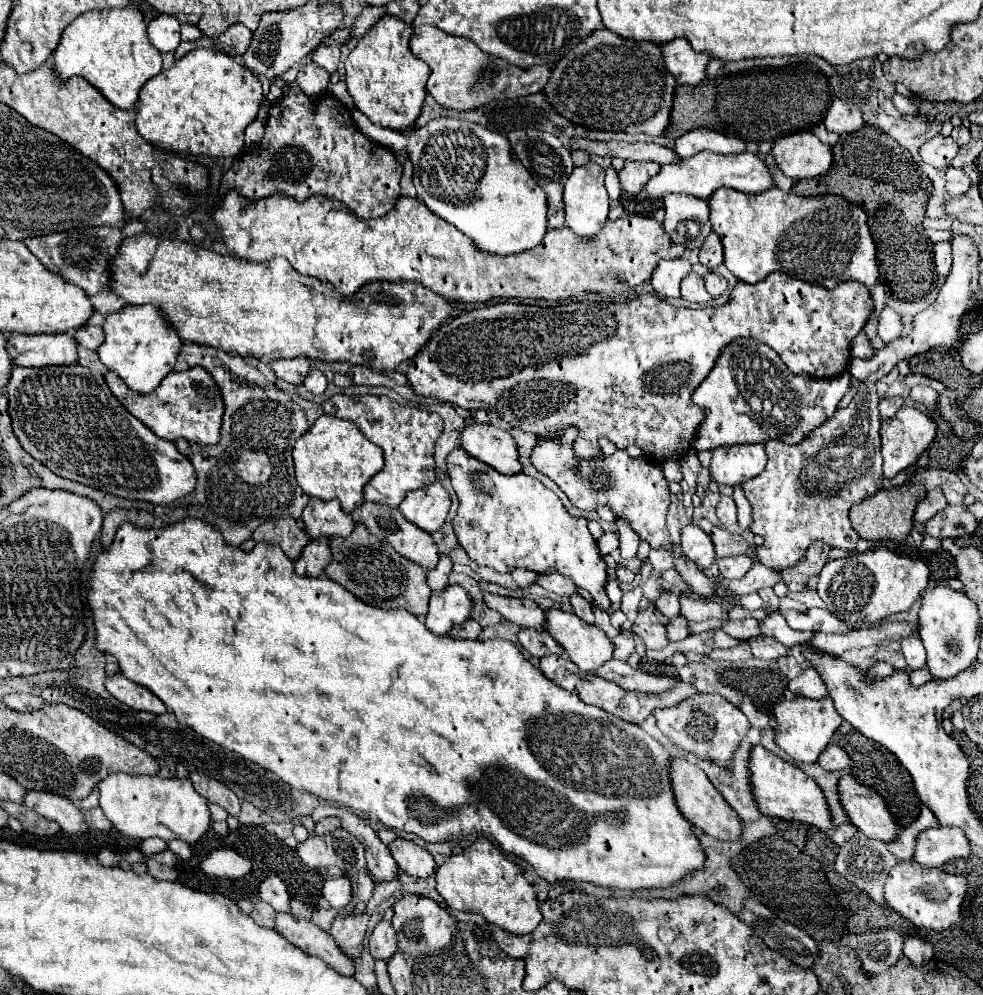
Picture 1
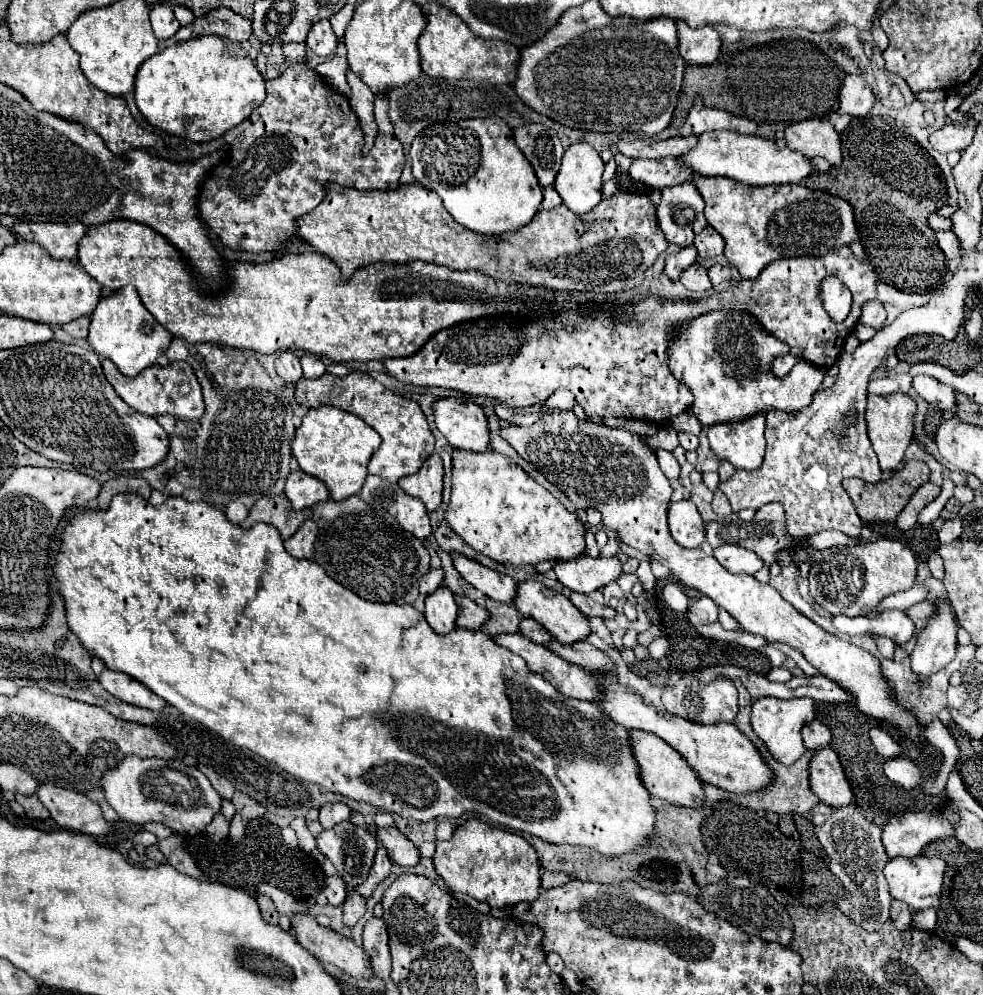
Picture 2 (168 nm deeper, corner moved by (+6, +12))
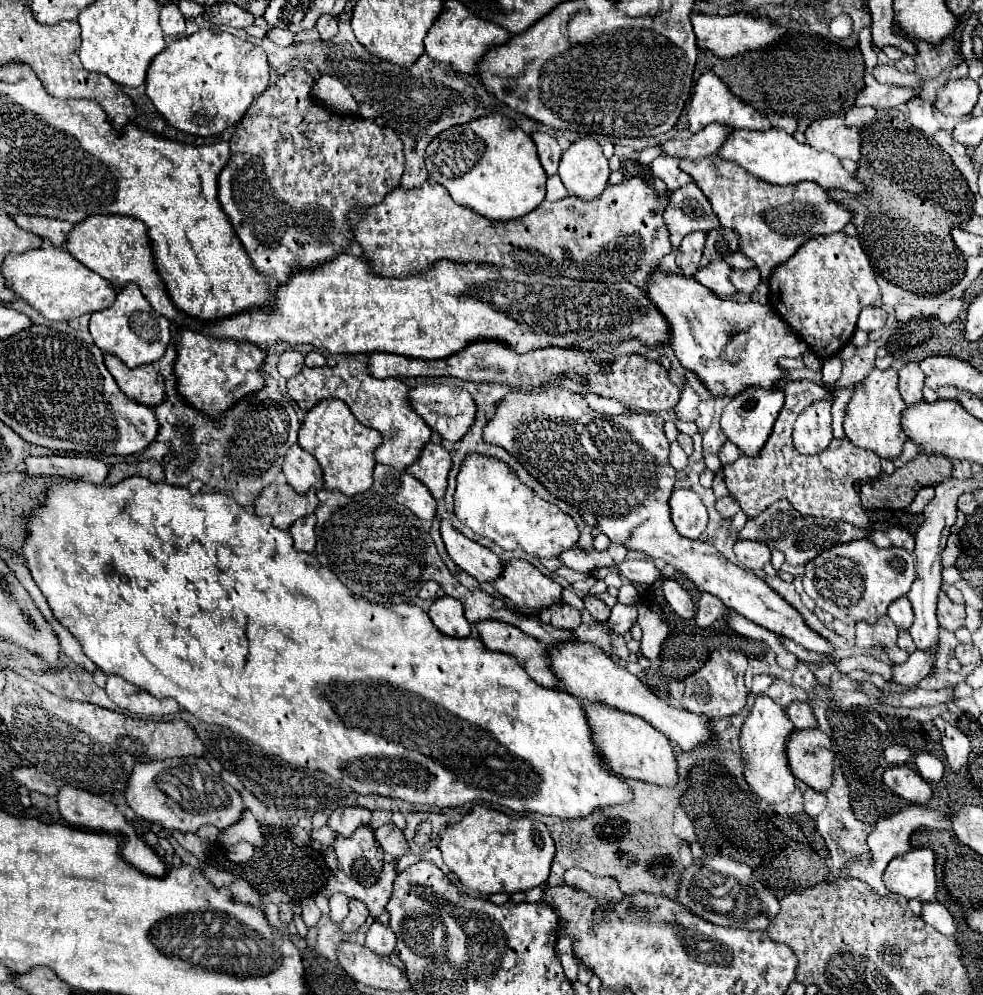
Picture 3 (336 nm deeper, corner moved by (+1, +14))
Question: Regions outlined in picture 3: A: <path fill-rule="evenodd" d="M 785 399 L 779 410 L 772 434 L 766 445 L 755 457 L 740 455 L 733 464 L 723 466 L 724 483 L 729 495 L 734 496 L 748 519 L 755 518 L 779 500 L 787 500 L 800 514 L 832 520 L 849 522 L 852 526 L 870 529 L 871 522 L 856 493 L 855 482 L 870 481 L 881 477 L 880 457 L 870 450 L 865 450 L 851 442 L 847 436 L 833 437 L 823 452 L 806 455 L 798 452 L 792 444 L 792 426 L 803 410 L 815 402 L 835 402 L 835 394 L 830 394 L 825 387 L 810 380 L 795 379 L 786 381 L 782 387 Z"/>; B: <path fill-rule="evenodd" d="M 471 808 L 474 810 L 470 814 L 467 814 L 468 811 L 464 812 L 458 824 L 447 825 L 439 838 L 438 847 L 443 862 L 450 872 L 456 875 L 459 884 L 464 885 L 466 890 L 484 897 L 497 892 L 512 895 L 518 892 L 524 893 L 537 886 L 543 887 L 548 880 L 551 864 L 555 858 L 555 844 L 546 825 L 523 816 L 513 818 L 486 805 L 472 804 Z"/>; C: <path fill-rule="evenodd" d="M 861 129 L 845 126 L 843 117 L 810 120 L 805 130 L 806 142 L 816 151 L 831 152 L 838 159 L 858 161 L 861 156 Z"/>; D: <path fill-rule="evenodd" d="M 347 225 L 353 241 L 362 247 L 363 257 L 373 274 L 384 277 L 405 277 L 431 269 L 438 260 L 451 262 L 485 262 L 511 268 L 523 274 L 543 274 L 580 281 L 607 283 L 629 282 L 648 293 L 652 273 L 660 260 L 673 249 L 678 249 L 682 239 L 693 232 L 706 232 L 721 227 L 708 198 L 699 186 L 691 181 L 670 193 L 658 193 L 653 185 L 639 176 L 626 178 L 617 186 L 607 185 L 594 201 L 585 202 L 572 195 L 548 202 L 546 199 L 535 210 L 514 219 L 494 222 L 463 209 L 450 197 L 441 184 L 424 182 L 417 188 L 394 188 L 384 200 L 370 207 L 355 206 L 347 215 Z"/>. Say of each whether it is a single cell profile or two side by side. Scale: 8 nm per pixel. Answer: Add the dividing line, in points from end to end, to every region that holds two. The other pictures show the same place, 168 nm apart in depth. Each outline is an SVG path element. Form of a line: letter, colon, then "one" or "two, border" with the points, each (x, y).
A: one
B: one
C: one
D: two, border (667, 193), (666, 206), (662, 212), (662, 221), (666, 227), (670, 245), (673, 248)

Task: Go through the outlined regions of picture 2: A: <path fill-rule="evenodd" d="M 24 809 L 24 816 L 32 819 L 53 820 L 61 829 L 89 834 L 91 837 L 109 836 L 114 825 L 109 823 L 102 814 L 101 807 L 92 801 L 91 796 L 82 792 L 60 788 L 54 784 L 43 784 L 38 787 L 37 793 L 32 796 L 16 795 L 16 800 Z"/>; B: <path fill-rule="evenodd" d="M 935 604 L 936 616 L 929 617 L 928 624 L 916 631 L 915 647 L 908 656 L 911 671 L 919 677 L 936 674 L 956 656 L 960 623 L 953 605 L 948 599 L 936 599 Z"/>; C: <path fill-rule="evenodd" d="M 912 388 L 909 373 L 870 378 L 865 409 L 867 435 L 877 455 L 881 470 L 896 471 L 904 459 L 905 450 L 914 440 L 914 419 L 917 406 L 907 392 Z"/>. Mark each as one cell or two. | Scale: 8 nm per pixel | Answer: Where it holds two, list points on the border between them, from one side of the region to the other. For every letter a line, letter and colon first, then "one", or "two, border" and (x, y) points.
A: two, border (36, 794), (44, 806), (50, 817)
B: one
C: two, border (868, 393), (888, 394), (893, 391), (902, 391), (907, 394)

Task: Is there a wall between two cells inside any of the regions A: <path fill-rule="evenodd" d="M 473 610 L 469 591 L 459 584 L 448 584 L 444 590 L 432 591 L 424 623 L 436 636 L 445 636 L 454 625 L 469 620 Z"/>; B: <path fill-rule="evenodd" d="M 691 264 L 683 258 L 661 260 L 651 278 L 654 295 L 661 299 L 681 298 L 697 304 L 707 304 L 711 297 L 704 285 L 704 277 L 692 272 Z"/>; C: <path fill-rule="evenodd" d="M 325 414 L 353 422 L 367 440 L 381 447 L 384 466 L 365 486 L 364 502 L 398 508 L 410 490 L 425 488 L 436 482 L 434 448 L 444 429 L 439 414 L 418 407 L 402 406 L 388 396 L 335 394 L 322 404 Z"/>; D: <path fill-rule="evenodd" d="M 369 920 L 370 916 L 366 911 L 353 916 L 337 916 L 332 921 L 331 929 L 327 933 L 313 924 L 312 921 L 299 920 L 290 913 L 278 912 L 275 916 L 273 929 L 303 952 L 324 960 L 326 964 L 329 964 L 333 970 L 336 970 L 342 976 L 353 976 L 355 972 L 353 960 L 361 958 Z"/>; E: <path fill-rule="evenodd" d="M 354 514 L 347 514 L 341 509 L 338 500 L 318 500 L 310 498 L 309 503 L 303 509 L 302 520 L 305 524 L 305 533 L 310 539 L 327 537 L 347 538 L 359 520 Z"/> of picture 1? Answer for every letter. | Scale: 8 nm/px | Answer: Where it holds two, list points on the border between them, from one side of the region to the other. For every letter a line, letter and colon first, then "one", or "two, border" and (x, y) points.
A: one
B: two, border (691, 272), (679, 283), (680, 294)
C: one
D: two, border (328, 932), (340, 951), (352, 961)
E: one

